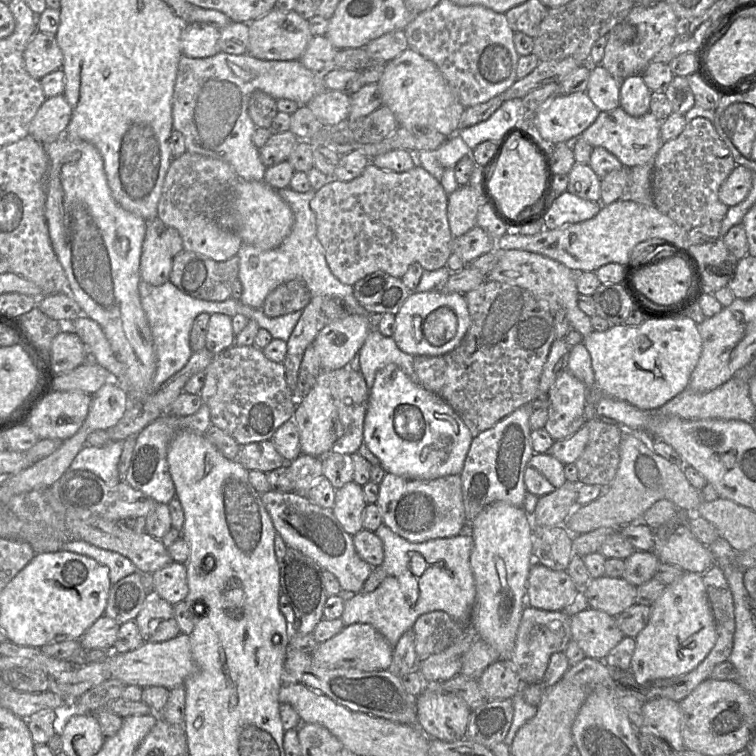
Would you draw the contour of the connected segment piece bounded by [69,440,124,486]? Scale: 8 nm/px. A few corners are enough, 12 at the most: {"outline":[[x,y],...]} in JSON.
{"outline":[[124,441],[86,445],[69,469],[87,470],[108,486],[121,482]]}

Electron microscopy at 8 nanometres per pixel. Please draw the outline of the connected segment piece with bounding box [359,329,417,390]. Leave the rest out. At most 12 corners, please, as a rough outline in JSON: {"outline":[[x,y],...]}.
{"outline":[[369,332],[359,350],[360,372],[370,390],[378,370],[397,365],[417,382],[414,356],[392,337]]}

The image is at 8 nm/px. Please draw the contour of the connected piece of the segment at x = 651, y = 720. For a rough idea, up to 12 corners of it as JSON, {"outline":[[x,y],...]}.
{"outline":[[644,702],[641,732],[685,750],[679,703]]}

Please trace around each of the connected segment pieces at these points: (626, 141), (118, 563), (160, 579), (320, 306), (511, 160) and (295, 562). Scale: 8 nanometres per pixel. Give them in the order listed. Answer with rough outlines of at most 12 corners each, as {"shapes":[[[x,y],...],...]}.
{"shapes":[[[619,106],[578,138],[632,168],[655,159],[662,120]],[[82,540],[62,551],[85,555],[107,566],[112,585],[137,572],[136,565],[114,551]],[[185,563],[153,573],[154,591],[174,605],[189,593]],[[312,297],[287,341],[292,392],[306,348],[326,325],[349,314],[341,299]],[[512,135],[486,180],[514,218],[543,189],[542,157]],[[288,547],[281,593],[295,613],[292,631],[312,633],[328,598],[322,568]]]}

